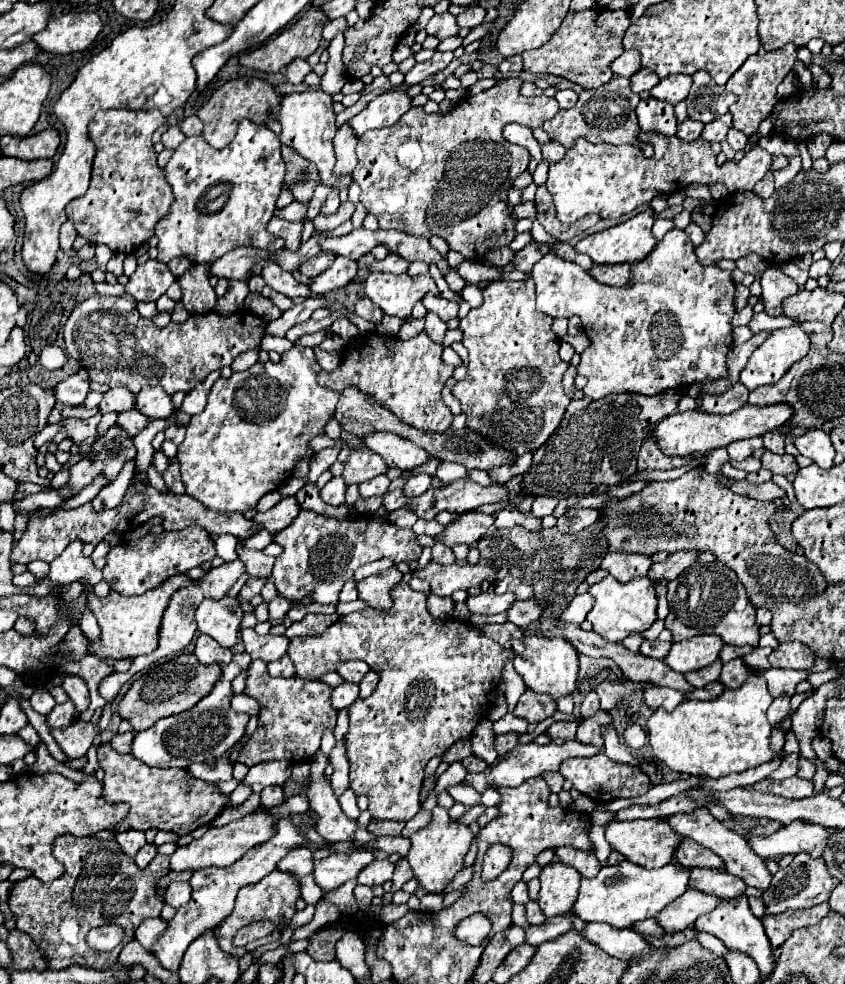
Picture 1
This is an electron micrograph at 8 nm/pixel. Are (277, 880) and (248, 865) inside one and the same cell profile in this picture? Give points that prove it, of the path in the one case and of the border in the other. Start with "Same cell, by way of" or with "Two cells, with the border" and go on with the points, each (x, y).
Two cells, with the border (215, 928), (232, 913), (238, 891), (242, 887), (256, 884), (277, 868)

